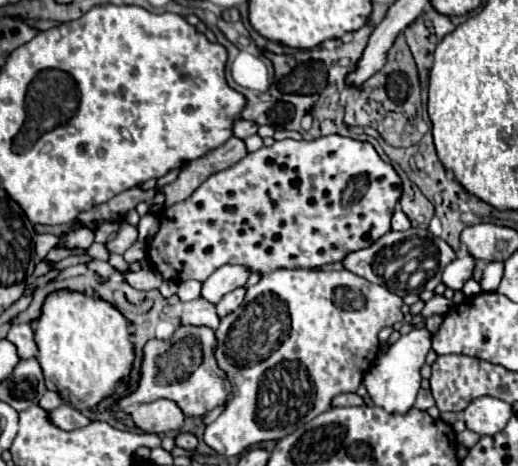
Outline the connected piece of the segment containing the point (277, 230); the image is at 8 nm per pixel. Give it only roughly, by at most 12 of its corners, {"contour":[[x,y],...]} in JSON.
{"contour":[[338,134],[248,152],[158,214],[146,260],[342,262],[390,232],[400,176]]}

